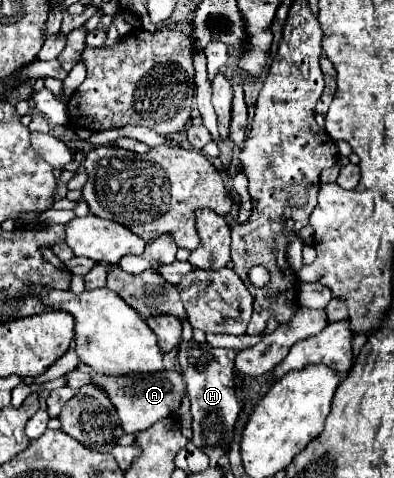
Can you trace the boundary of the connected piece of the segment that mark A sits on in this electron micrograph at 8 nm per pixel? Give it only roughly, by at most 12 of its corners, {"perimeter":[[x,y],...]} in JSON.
{"perimeter":[[182,375],[102,377],[124,433],[174,415],[186,393]]}

